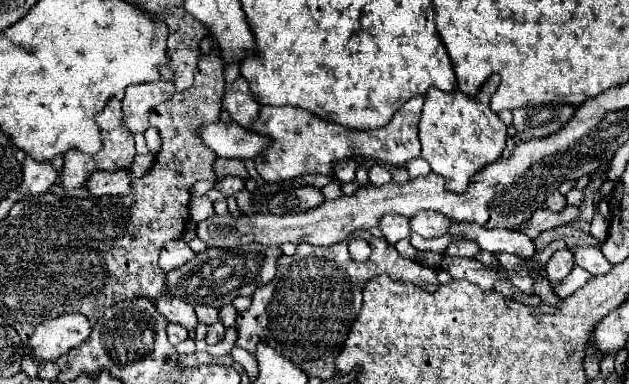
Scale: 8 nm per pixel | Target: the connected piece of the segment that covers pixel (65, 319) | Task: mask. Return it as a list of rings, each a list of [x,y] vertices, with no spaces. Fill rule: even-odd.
[[[64,314],[36,326],[28,340],[34,360],[54,362],[90,336],[90,322],[82,314]]]

